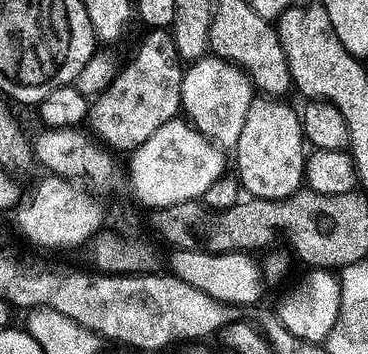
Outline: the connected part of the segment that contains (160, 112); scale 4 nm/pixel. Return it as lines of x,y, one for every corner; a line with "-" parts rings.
147,30
145,34
134,60
123,71
121,69
105,93
93,100
90,109
89,130
99,143
114,153
136,152
155,135
156,129
183,114
184,60
178,55
174,36
170,31

